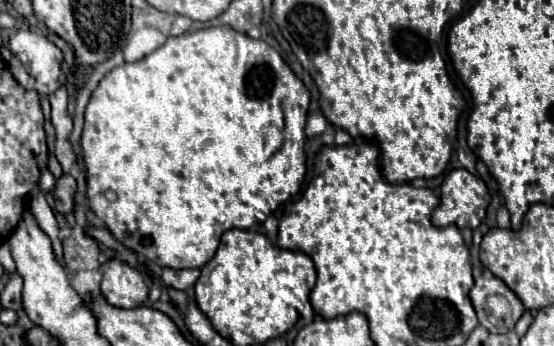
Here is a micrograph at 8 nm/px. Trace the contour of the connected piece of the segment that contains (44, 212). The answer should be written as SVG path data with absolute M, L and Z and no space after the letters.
M35 187L35 189L31 191L29 211L33 213L37 225L49 235L49 239L51 239L51 243L53 243L53 249L55 249L55 255L57 255L57 259L63 263L63 245L61 245L61 239L59 239L59 227L57 227L57 221L55 221L53 209L51 209L49 203L45 201L45 195L41 193L39 187Z

